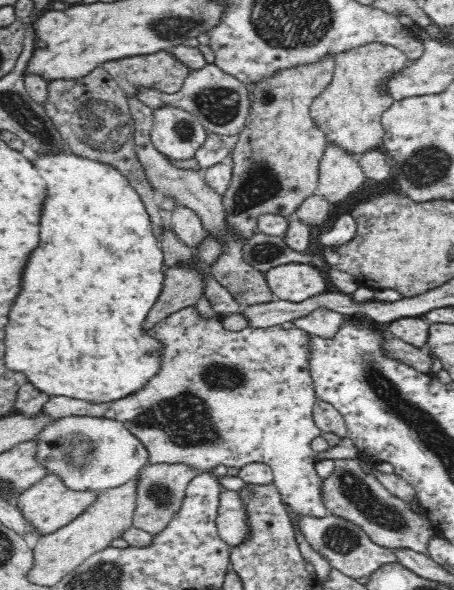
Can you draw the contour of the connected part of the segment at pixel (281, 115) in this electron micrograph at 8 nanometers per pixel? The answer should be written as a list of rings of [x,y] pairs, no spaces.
[[[327,53],[321,60],[313,63],[302,63],[293,67],[278,69],[272,76],[264,77],[256,83],[251,93],[251,105],[248,120],[240,130],[231,153],[232,178],[230,186],[222,196],[223,206],[231,228],[247,241],[258,231],[257,218],[262,213],[290,215],[296,210],[301,200],[315,194],[318,188],[318,167],[323,150],[328,144],[325,130],[312,117],[312,103],[329,85],[334,72],[334,54]]]

